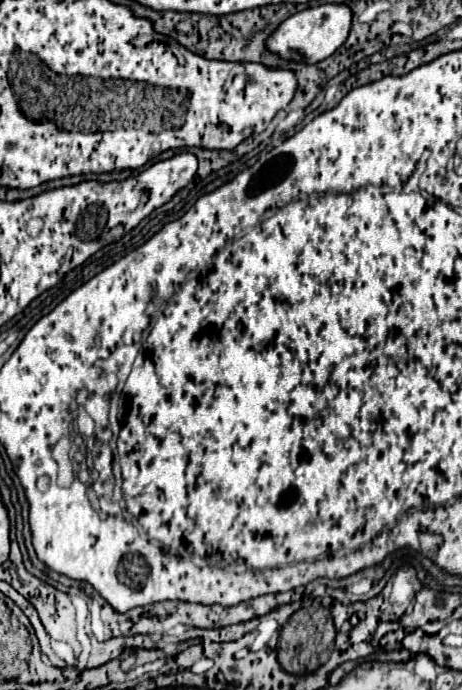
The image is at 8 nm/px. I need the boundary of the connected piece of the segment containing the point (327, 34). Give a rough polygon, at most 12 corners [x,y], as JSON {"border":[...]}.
{"border":[[319,5],[287,17],[265,49],[319,63],[345,43],[351,11]]}

